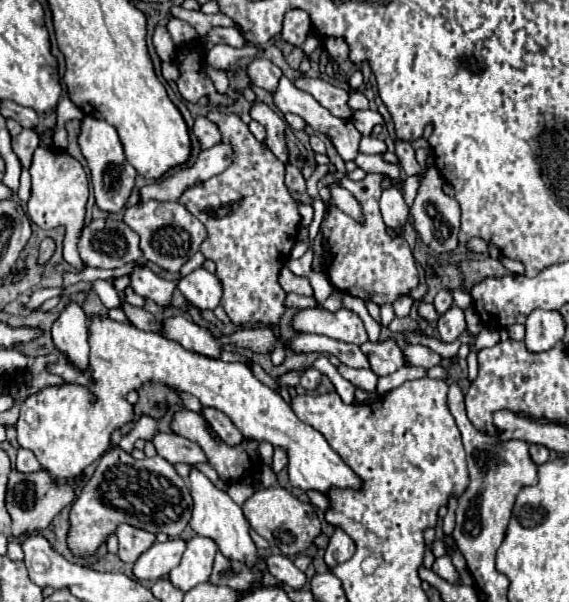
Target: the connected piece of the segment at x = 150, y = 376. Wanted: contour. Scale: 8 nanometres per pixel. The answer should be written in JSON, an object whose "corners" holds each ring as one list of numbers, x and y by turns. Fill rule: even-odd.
{"corners":[[100,314,88,318,88,342,90,362,80,372,90,376,90,384,50,384,36,394,30,394,20,404,20,418,16,422,18,444,32,450,56,480,66,482,78,476,108,450,112,432,134,420,134,406,126,400,128,392,140,390,148,382,160,382,178,392,196,396,204,408,224,412,244,438,264,440,274,448,286,450,292,486,320,490,322,494,330,486,360,486,358,476,330,448,326,438,302,422,282,396,262,384,246,364,228,364,184,350,178,342,166,340,154,332,138,330,126,322,114,322]]}

